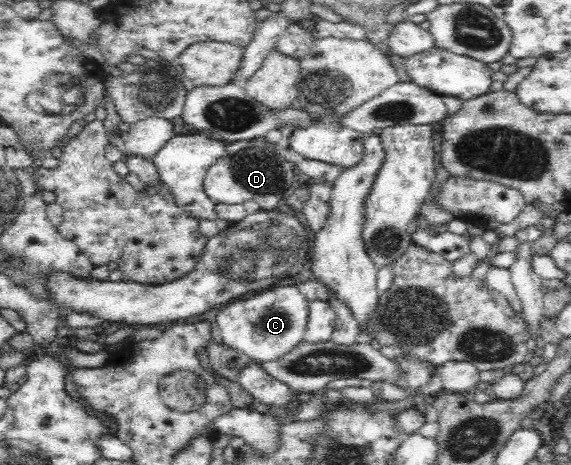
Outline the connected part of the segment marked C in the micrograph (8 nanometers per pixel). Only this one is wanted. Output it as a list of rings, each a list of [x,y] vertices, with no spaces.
[[[295,285],[268,287],[265,292],[255,292],[253,298],[237,300],[225,306],[217,314],[217,324],[222,343],[245,354],[256,363],[277,358],[291,352],[305,335],[305,324],[308,324],[310,310],[307,300],[297,292]]]

